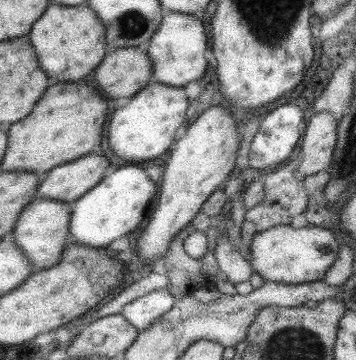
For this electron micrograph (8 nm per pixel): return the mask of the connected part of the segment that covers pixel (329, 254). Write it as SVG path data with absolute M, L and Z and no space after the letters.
M279 225L256 233L250 249L253 272L259 274L265 282L278 284L302 284L322 281L325 272L338 258L340 244L330 229L312 226L294 229L290 225Z

